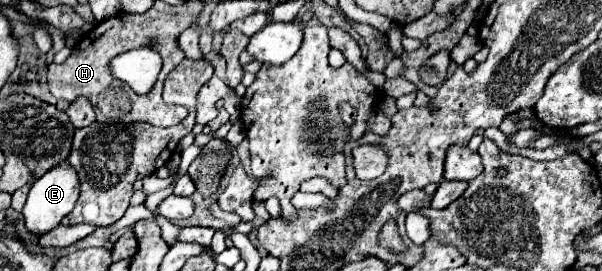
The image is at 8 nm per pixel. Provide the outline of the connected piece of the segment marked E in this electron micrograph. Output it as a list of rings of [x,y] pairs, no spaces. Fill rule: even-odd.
[[[64,159],[60,161],[60,165],[54,165],[50,171],[46,171],[42,177],[38,177],[28,193],[28,201],[24,205],[24,221],[28,231],[32,231],[34,235],[44,235],[50,229],[54,229],[64,215],[68,215],[74,205],[76,205],[76,197],[80,195],[80,181],[72,169],[72,165]]]

